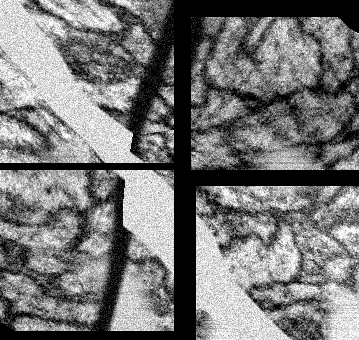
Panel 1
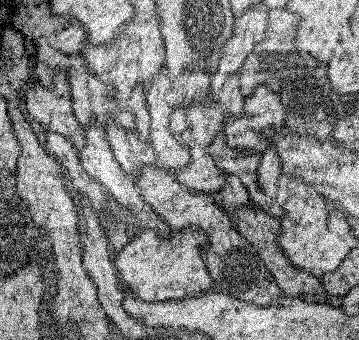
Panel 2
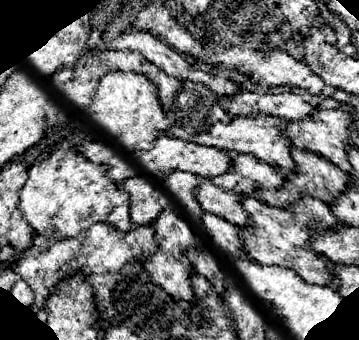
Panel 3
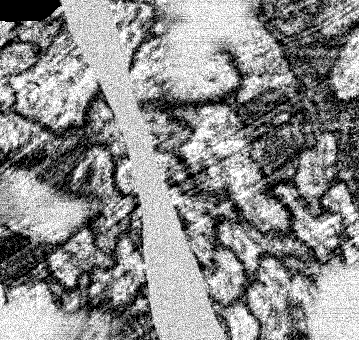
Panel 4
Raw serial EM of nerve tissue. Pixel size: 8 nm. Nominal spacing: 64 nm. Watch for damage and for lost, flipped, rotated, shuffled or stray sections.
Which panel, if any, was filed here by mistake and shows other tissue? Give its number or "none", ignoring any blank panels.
none

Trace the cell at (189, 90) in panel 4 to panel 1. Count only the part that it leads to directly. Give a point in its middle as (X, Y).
(244, 264)

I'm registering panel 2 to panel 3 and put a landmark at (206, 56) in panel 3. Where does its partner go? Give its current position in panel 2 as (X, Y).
(68, 223)

